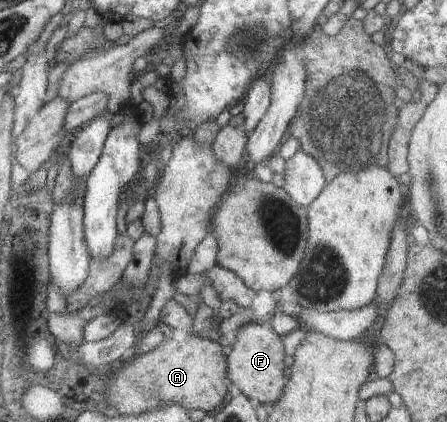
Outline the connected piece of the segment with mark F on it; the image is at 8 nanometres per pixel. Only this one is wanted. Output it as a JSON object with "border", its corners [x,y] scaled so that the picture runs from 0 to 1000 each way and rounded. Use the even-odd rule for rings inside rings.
{"border":[[[570,763],[546,768],[528,791],[528,815],[508,841],[508,896],[555,945],[609,962],[631,943],[642,898],[635,893],[638,822],[611,782],[600,782]]]}

